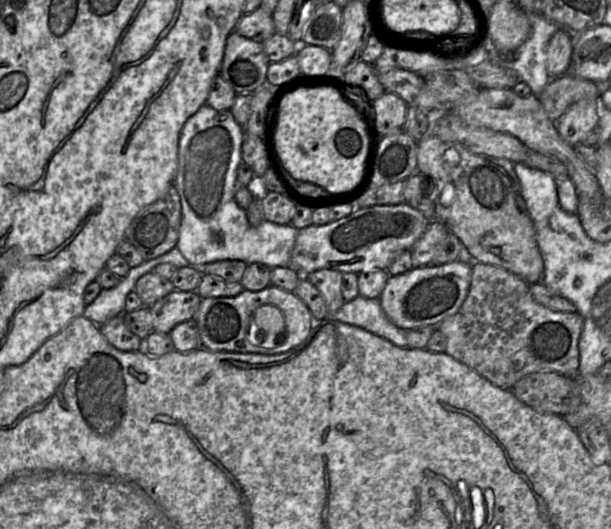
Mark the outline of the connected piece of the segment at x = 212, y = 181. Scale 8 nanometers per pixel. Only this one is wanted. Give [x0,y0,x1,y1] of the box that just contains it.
[174,104,297,268]

